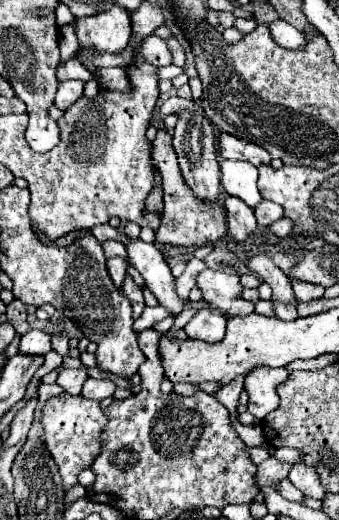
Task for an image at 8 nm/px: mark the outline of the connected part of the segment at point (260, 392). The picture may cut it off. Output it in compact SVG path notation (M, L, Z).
M256 367L256 371L250 371L246 375L246 391L250 395L250 401L247 404L247 411L257 419L264 417L272 412L280 399L276 395L278 383L288 379L286 369L272 369L272 367Z

